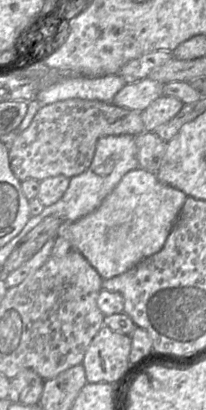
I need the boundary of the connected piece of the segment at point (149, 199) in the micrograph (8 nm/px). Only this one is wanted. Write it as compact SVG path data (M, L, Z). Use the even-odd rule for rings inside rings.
M137 168L122 177L95 211L76 222L64 224L59 235L68 239L73 249L79 251L103 279L113 278L130 270L163 248L187 197L181 190L161 183L156 174Z

